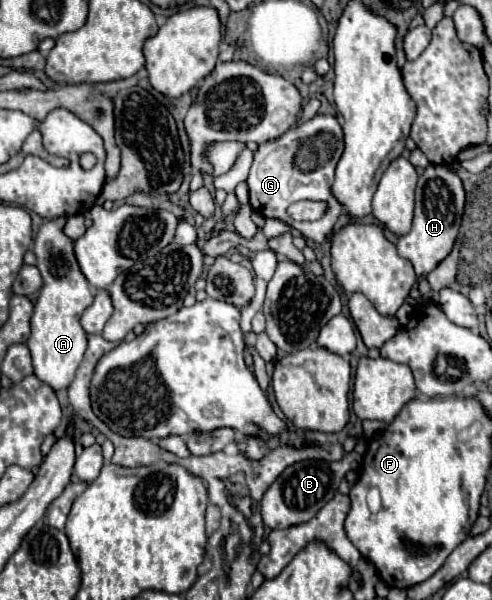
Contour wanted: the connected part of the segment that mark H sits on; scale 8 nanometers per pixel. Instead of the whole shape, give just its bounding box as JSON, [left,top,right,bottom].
[396,164,466,276]

